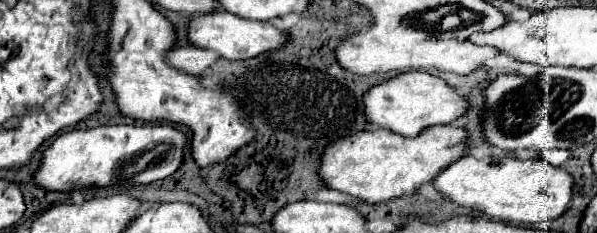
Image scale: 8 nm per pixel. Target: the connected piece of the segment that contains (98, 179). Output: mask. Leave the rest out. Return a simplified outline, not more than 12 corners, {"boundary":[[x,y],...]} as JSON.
{"boundary":[[171,124],[69,130],[35,182],[73,192],[137,186],[183,164]]}

